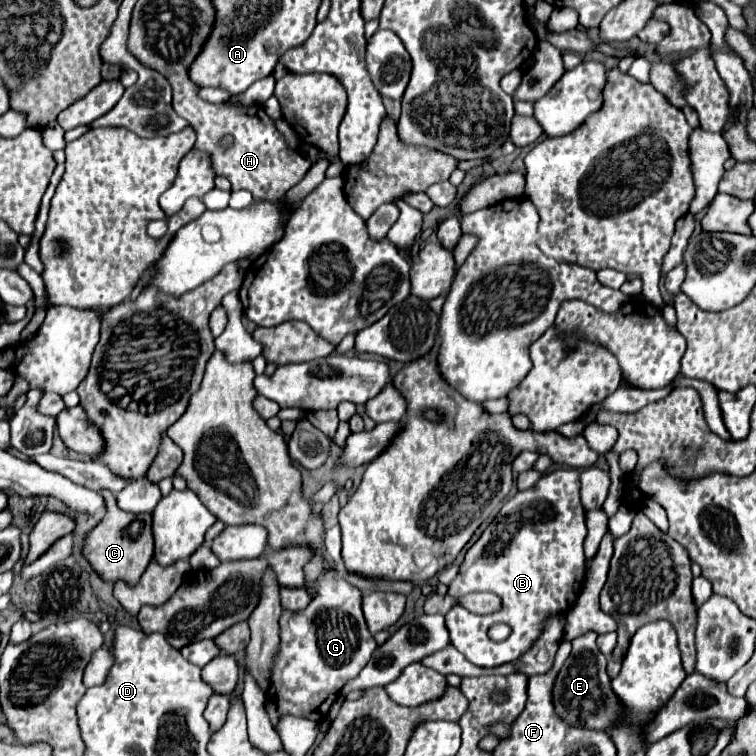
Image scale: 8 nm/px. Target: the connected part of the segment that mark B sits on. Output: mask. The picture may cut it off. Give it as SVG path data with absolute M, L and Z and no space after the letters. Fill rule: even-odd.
M556 468L542 474L542 478L536 482L534 488L516 492L516 496L510 498L496 516L500 528L486 528L478 538L478 542L466 552L460 572L452 580L448 594L452 598L460 598L470 592L492 592L502 600L500 610L492 614L478 616L464 610L462 606L456 606L446 614L446 626L450 630L452 644L472 664L482 668L496 668L500 664L518 660L520 654L532 648L532 642L538 640L540 632L544 632L544 624L550 616L566 614L568 608L572 608L586 574L586 558L582 548L586 538L584 514L586 510L580 504L580 472L574 468ZM496 622L506 622L512 628L512 634L502 642L494 642L488 638L488 628Z

